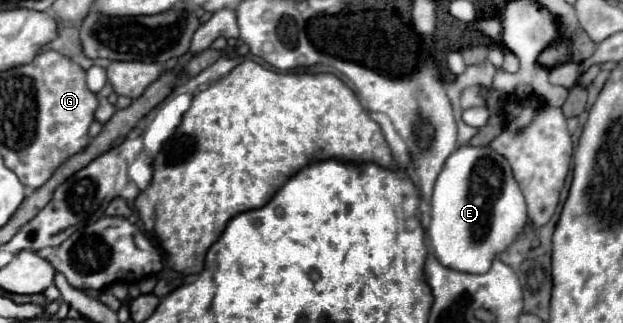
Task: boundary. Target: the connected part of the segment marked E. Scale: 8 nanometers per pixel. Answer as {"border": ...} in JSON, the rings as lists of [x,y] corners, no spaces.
{"border":[[[458,147],[448,161],[444,163],[432,195],[432,221],[426,233],[432,245],[432,253],[436,259],[450,269],[464,273],[486,273],[492,265],[492,259],[502,253],[524,229],[526,223],[526,203],[520,193],[518,183],[512,177],[512,169],[508,161],[498,155],[492,147]]]}

